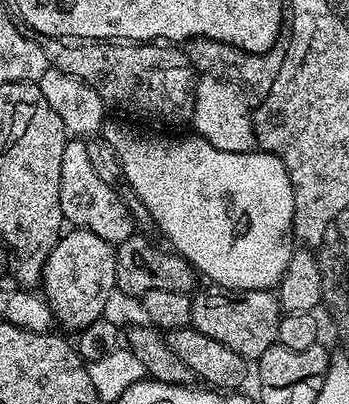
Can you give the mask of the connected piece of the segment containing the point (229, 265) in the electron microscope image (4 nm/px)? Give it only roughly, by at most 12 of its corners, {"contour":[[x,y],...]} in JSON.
{"contour":[[108,120],[130,192],[216,286],[271,289],[295,188],[272,153]]}

